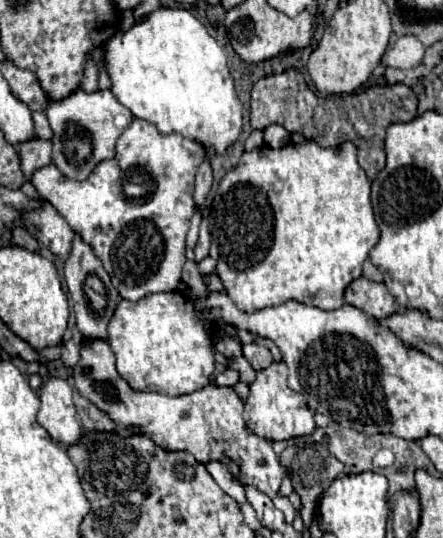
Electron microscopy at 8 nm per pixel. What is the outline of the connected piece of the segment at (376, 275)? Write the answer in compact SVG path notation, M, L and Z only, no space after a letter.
M369 260L363 264L363 276L367 280L373 280L373 282L383 282L383 278L385 278L385 274L379 268L375 268Z

